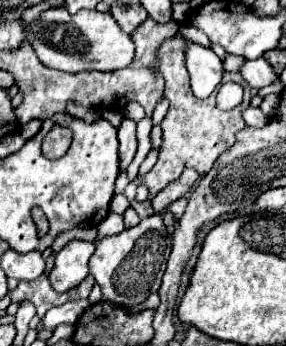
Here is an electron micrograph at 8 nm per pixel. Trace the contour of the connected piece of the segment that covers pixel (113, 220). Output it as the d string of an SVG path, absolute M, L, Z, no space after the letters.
M108 212L108 216L100 222L98 226L98 238L108 238L108 236L114 236L114 234L120 234L124 230L124 222L122 222L122 216L120 214L114 214L114 212Z

